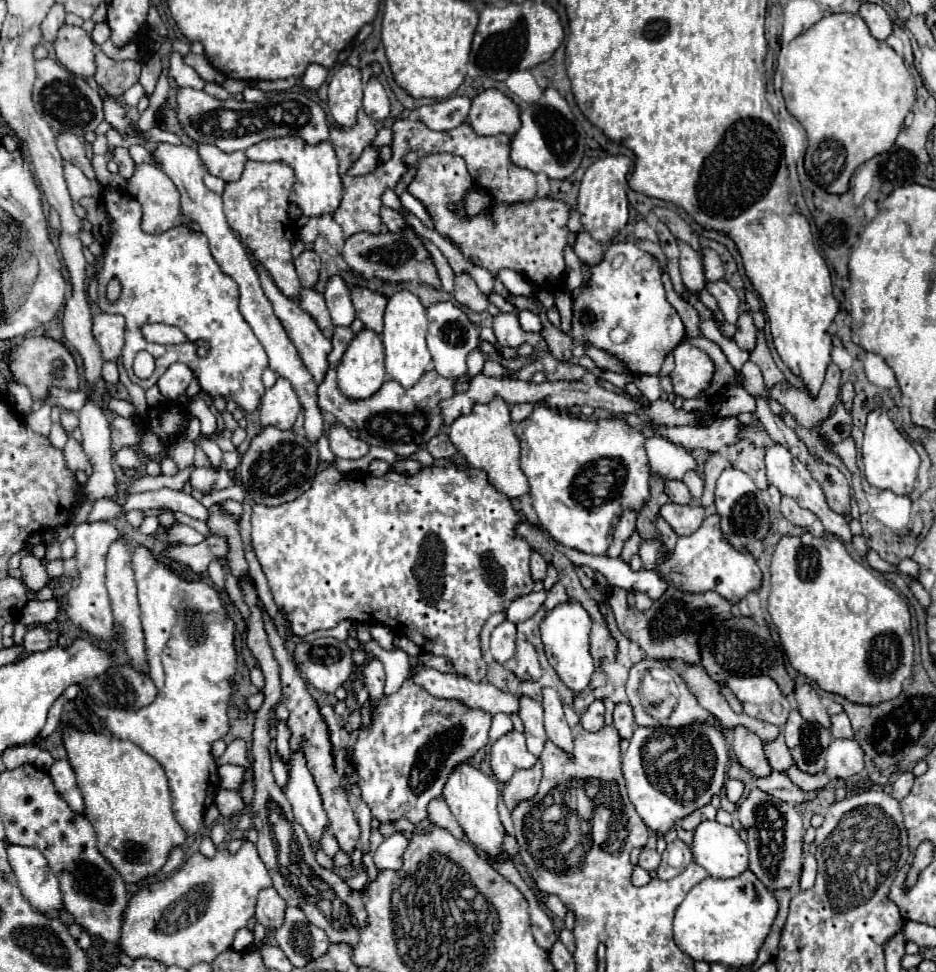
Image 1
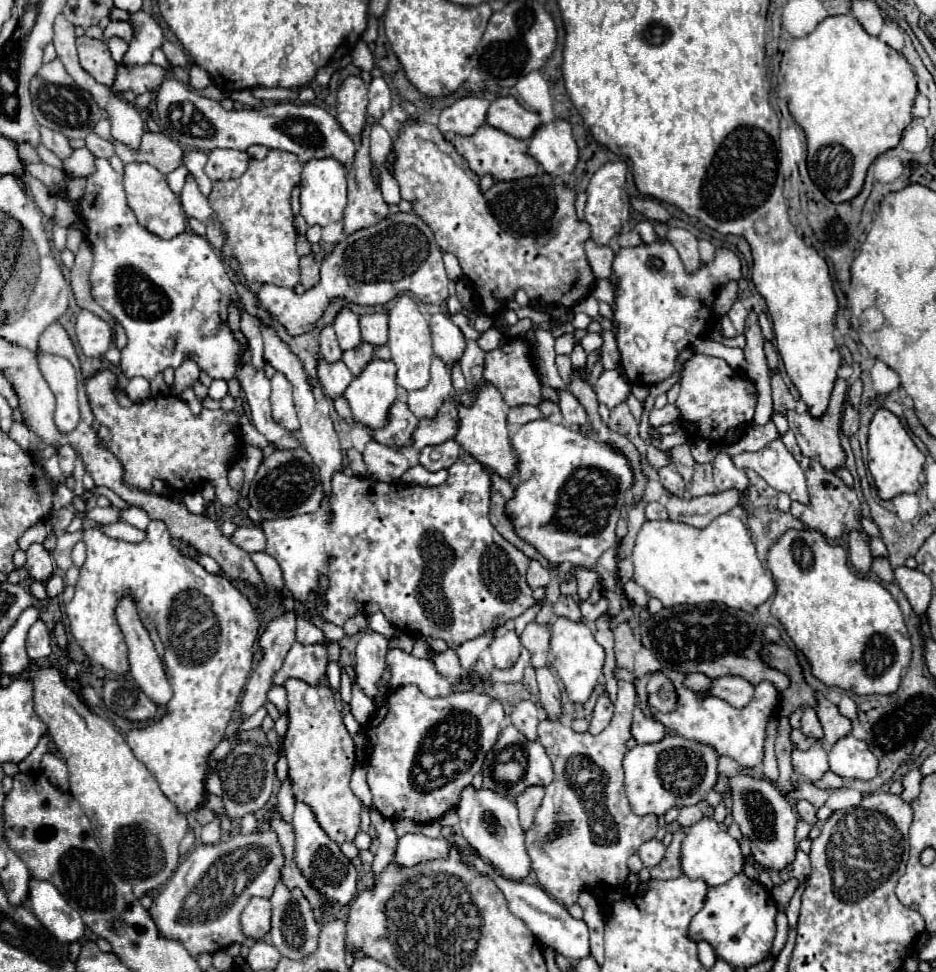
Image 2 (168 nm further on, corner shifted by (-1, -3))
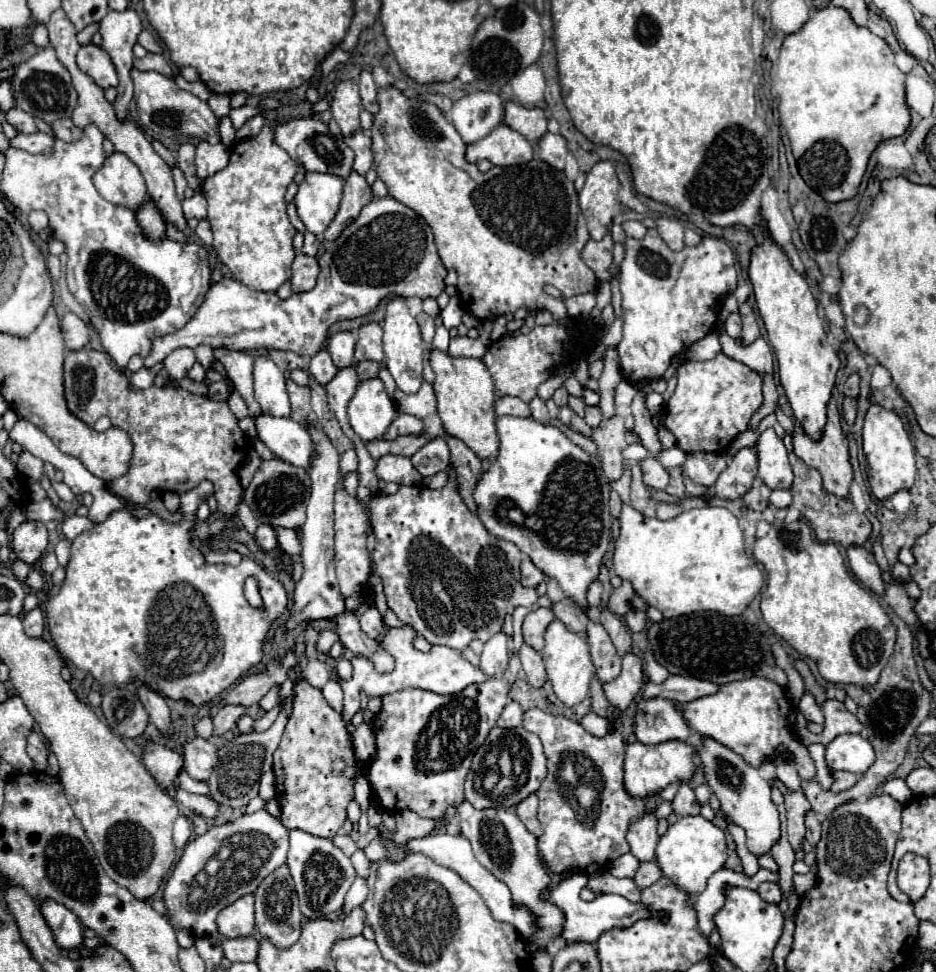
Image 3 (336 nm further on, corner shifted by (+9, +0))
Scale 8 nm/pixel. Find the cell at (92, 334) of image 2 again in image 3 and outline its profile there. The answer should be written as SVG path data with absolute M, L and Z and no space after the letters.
M67 312L63 316L63 338L65 338L65 346L69 350L81 350L89 344L89 328L87 324L75 316L73 312Z

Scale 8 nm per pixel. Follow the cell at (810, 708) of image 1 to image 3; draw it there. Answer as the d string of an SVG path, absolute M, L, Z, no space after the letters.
M827 700L823 704L823 714L823 734L813 734L806 727L796 731L797 737L805 746L813 743L829 744L839 734L859 734L863 728L861 722L851 712L847 712L843 702L839 700Z

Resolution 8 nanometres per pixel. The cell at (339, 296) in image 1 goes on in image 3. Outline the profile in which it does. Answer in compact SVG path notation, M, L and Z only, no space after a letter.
M341 330L333 334L329 340L329 354L337 368L347 368L353 364L353 348L355 348L355 336L349 330Z

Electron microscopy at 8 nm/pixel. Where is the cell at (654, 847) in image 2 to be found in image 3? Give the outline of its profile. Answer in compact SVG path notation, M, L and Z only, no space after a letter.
M647 812L641 820L633 822L627 832L627 842L631 846L631 854L641 862L655 858L657 848L657 820L651 812Z

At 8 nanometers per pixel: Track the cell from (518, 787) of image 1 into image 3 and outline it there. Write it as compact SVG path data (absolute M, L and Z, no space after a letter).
M531 794L531 796L525 798L525 800L521 800L521 802L515 806L515 814L519 816L519 820L525 824L525 828L527 828L531 834L535 834L535 836L541 834L541 826L539 826L539 822L537 822L537 796L535 796L535 794Z

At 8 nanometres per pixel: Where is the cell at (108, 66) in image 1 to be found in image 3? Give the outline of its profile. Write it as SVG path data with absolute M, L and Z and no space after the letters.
M147 54L145 58L135 60L133 66L135 66L135 70L141 70L141 72L149 72L149 70L153 70L153 72L165 74L167 78L173 78L173 76L175 76L171 64L167 62L167 58L165 58L163 54Z

